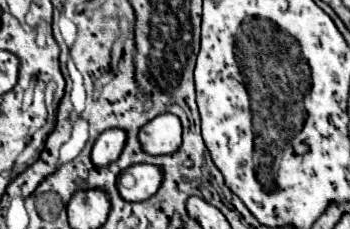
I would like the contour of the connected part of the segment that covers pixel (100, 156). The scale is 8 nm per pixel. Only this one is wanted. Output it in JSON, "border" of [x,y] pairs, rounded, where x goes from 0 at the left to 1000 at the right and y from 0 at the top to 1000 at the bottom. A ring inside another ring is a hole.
{"border":[[[300,568],[266,629],[260,707],[283,734],[311,725],[329,707],[357,638],[357,576],[351,568]]]}

